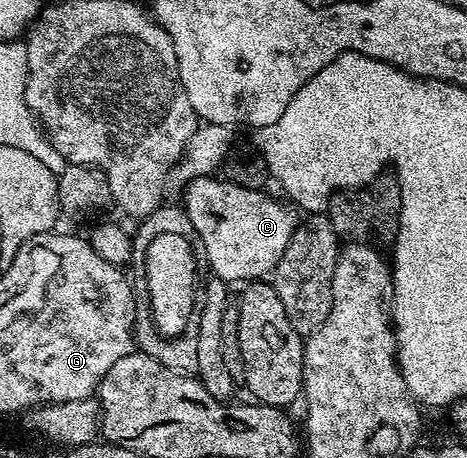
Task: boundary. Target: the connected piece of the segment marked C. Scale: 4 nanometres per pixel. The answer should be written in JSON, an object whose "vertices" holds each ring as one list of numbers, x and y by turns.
{"vertices":[[211,175,188,181,186,188,189,189,183,200,196,239,201,240,205,256,213,267,212,275,226,282,253,282,268,277,277,267,279,258,283,258,283,250,287,250,291,234,295,234,298,213,284,199,276,200,260,192,260,187,238,183,232,178,217,179,216,175]]}

